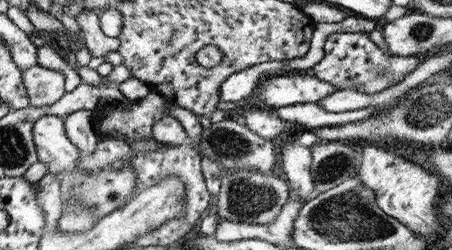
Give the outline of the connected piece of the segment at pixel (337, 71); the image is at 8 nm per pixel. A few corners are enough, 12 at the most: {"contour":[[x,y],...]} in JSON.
{"contour":[[366,32],[331,33],[307,72],[375,94],[430,54],[386,56]]}

